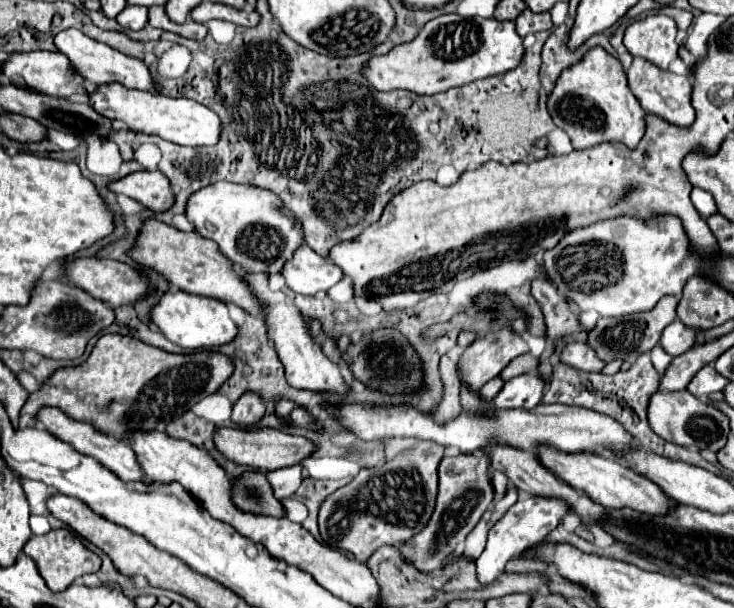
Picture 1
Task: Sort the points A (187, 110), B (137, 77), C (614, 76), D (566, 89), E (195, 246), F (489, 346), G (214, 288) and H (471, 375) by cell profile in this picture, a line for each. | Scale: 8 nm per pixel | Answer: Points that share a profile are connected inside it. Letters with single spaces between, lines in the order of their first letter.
A
B
C D
E G
F H

